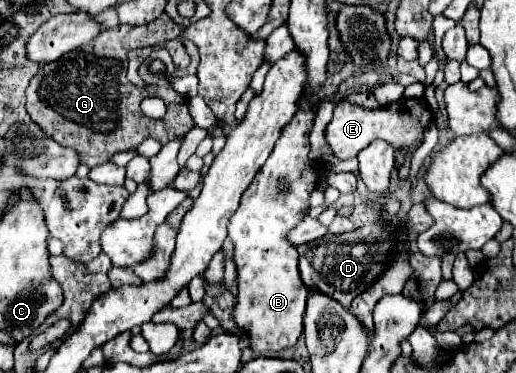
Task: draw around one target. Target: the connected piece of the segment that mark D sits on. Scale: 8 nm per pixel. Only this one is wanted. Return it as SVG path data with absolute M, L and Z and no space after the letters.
M379 221L367 223L365 227L355 229L351 233L343 233L343 235L327 233L321 241L297 245L299 271L303 277L303 283L313 291L333 297L345 309L349 309L353 297L363 293L375 281L375 277L379 277L379 273L385 269L385 261L393 245L395 245L395 239L391 237L391 229L383 227L383 223Z

